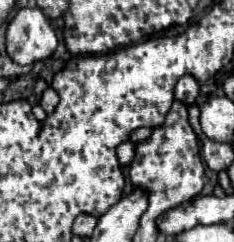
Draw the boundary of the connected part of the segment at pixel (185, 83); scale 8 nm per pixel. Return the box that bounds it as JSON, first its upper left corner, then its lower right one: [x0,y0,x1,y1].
[174,75,200,105]

